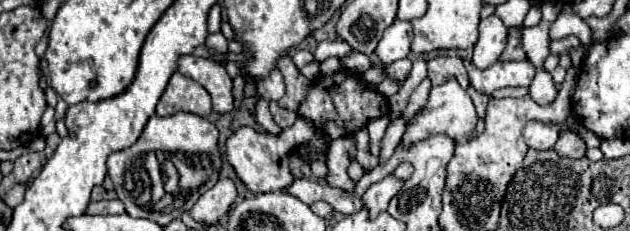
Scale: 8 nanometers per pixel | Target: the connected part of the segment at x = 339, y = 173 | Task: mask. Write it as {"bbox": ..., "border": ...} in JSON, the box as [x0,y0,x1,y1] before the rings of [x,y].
{"bbox":[326,137,356,191],"border":[[[342,137],[332,141],[330,149],[328,149],[328,175],[326,175],[326,183],[338,189],[346,189],[352,191],[356,185],[354,181],[348,177],[348,165],[350,165],[350,157],[354,157],[356,149],[354,143],[350,141],[350,137]]]}

